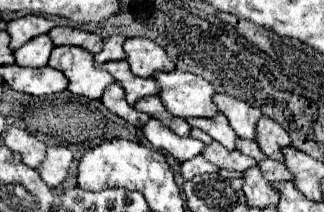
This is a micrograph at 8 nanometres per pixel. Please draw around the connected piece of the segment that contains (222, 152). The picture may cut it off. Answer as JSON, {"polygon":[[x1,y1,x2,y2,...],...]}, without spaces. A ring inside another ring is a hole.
{"polygon":[[192,129,190,135,196,137,196,139,200,139,206,145,204,151,202,151,202,155,210,163,214,163,216,167,220,167,220,169,234,169,234,171,242,173,242,171,246,171,246,169,250,169,250,167,256,165,256,161,252,161,252,157,242,155,240,151,228,151,228,149,224,149,218,141,214,141,210,135,206,135,200,129]]}

